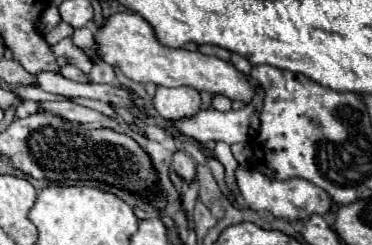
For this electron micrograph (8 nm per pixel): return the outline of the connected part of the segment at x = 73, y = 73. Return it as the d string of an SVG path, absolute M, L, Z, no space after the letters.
M72 64L64 66L64 68L60 70L60 74L62 74L64 78L68 78L68 80L76 80L76 82L90 82L90 78L88 78L82 70L78 70L76 66L72 66Z

